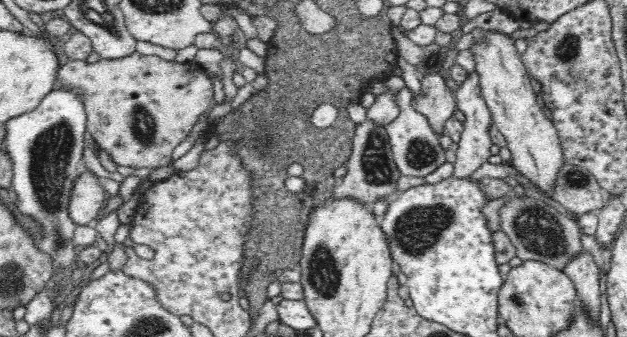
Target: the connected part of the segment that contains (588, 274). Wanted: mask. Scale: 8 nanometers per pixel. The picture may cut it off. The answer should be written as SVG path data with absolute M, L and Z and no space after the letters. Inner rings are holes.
M588 253L576 255L563 267L563 272L574 283L577 298L584 310L592 316L592 320L599 321L600 313L600 283L599 269Z

